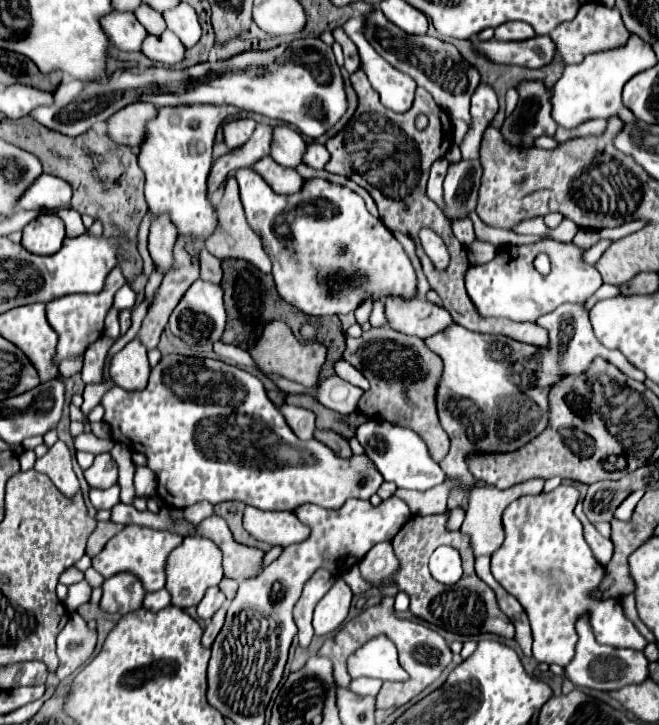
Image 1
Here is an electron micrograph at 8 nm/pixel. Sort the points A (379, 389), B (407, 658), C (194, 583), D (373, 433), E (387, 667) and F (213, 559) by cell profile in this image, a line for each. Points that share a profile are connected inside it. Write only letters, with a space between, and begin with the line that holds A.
A
B
C F
D
E

